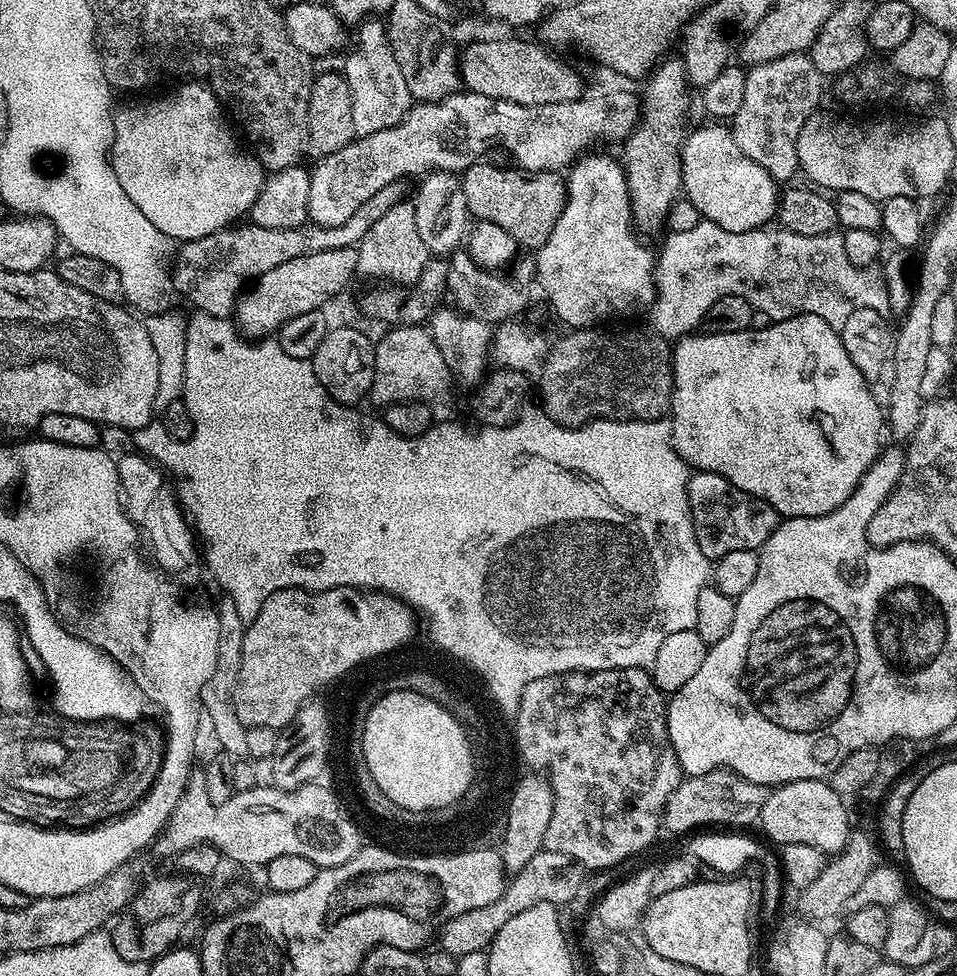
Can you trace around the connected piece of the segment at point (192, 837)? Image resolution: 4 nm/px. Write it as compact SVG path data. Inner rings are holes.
M193 770L182 798L168 814L168 825L155 837L154 849L160 856L175 858L191 847L208 844L216 848L225 861L233 860L236 864L266 866L282 854L299 854L301 858L310 858L317 869L333 868L354 858L362 841L339 798L321 784L302 785L296 791L257 786L236 792L221 804L212 804L210 798L206 798L203 771Z

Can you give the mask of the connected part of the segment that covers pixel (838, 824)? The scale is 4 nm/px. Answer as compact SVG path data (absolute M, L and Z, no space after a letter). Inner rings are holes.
M799 780L773 787L767 793L761 808L758 828L761 828L776 846L802 842L805 846L818 846L826 854L841 852L850 835L845 797L834 794L824 780Z

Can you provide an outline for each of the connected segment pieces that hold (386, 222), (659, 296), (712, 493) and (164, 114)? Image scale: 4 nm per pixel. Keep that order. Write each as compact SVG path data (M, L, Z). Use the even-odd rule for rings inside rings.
M405 198L399 200L370 230L366 230L366 238L358 245L357 273L362 277L373 276L376 282L391 282L396 286L407 286L422 274L428 265L430 254L426 250L426 242L422 242L418 234L418 225L414 219L414 206L412 200Z
M701 218L698 226L681 232L668 232L665 237L664 245L655 257L656 296L650 307L651 327L661 334L688 334L699 329L704 323L706 310L710 310L718 298L727 296L746 298L746 302L750 302L757 313L768 316L772 322L789 320L795 316L817 316L837 330L843 326L844 317L852 314L856 308L888 312L889 290L884 272L876 266L854 266L854 262L846 258L843 235L835 231L814 237L788 232L781 226L731 232Z
M693 471L688 478L688 505L694 522L694 538L709 562L734 550L758 550L770 538L782 517L762 498L738 490L722 474Z
M207 83L181 84L184 85L174 89L169 96L160 96L145 104L117 107L112 117L110 153L112 169L122 190L126 190L126 198L130 198L130 202L134 202L134 206L138 206L138 210L142 210L142 214L146 214L146 218L150 218L150 222L154 222L154 226L158 226L158 230L173 242L183 242L197 236L212 236L235 225L239 216L247 217L266 179L266 170L255 155L240 149L241 141L220 99Z

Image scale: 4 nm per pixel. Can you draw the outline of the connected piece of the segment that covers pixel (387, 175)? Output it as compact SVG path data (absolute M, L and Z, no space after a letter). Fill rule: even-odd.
M457 90L445 100L425 100L413 103L408 112L386 130L378 130L369 136L356 136L336 153L319 157L316 169L310 172L310 202L308 218L318 226L342 226L351 218L358 206L362 206L382 186L390 186L396 180L408 176L419 177L430 172L463 173L465 168L477 163L483 152L491 148L505 148L513 156L515 167L529 172L560 172L576 163L581 154L597 147L596 140L627 139L639 120L639 97L628 90L614 90L605 96L585 94L574 102L554 102L550 106L518 106L518 102L506 102L483 96L477 92Z

